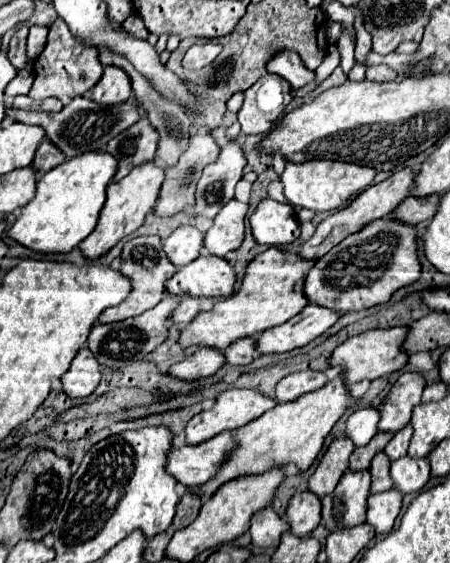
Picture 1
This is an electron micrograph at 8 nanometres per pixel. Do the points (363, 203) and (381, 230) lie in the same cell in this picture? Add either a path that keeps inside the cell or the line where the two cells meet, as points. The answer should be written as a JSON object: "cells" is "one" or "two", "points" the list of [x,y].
{"cells":"two","points":[[314,260],[326,255],[349,235],[362,231],[363,227],[366,227],[369,223],[390,216]]}

